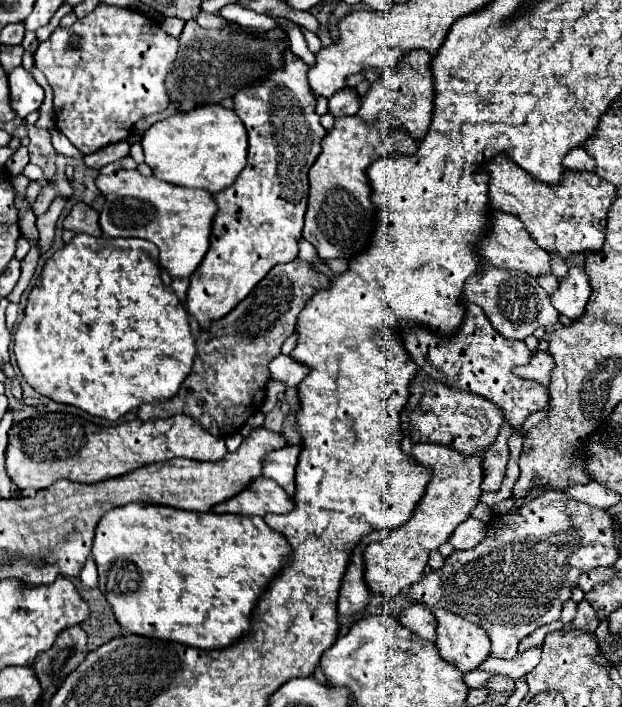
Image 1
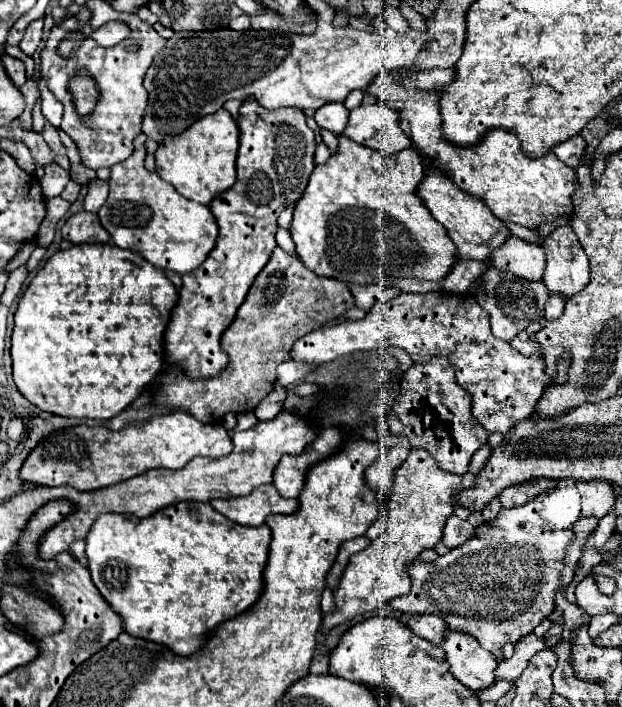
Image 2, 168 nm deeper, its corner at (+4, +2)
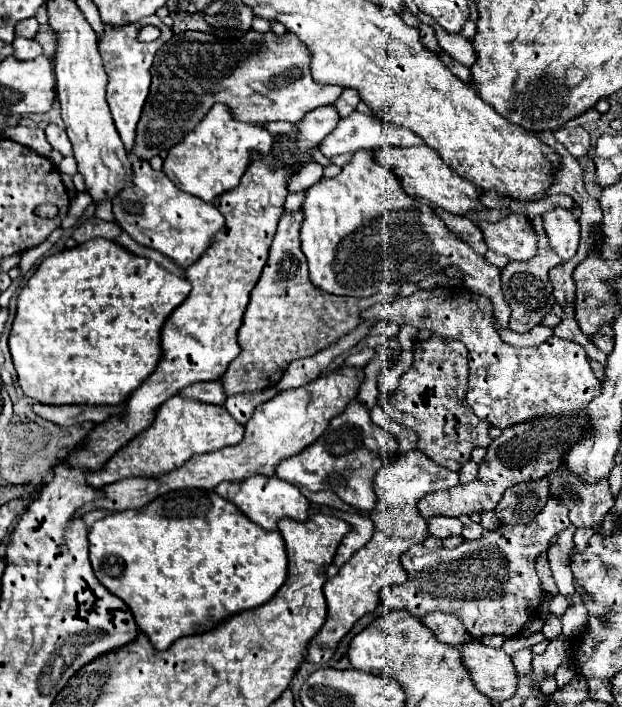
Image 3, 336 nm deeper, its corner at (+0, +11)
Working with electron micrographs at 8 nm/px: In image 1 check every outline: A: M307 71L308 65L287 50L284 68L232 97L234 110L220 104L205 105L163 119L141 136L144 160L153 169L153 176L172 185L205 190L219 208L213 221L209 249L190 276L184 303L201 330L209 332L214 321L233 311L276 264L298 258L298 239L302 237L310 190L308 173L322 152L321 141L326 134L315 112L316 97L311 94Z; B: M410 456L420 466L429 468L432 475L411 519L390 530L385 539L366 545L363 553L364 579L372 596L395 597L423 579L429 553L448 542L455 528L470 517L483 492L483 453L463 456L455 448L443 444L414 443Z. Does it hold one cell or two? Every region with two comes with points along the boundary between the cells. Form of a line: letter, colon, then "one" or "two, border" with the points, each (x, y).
A: two, border (234, 110), (246, 131), (246, 163), (237, 177), (228, 186), (211, 195)
B: one

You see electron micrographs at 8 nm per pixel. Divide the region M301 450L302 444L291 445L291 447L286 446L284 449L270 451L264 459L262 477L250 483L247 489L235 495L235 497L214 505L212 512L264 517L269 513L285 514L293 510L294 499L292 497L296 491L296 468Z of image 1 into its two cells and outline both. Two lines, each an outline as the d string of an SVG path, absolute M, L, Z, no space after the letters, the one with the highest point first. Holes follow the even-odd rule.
M302 444L270 451L263 463L262 476L276 481L291 498L296 491L296 468L301 450Z
M262 476L235 497L214 505L212 512L264 517L269 513L285 514L293 509L294 499L286 495L276 481Z

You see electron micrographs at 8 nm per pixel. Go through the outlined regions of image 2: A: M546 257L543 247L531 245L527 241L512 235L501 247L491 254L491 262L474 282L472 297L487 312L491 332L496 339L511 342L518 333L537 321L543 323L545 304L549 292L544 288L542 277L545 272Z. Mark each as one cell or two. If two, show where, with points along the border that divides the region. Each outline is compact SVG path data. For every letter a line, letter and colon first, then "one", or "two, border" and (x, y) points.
A: two, border (490, 264), (506, 269), (526, 280), (541, 281)

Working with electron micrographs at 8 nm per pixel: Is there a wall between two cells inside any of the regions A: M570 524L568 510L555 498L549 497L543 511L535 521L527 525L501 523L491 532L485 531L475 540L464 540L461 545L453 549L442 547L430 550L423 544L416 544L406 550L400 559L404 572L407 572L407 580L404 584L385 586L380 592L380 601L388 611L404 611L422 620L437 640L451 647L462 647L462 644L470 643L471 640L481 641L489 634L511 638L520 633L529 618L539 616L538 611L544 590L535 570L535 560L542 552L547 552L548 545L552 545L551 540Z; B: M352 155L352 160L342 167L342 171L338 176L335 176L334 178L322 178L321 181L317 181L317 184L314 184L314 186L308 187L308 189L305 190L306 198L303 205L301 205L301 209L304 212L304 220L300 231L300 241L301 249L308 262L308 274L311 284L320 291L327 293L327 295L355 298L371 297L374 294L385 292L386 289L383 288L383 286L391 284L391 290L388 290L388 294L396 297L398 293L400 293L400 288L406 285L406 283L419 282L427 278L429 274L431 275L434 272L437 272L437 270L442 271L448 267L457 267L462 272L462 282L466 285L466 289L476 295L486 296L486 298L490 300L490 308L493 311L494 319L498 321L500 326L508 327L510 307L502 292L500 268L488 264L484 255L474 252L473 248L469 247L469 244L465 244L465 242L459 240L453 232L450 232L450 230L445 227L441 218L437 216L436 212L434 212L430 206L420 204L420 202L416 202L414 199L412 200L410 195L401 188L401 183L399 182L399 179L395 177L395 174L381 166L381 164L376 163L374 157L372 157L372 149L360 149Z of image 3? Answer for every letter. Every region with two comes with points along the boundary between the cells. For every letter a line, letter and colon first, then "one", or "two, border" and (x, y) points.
A: two, border (422, 620), (433, 611), (450, 612), (460, 620), (466, 631), (474, 639)
B: one

